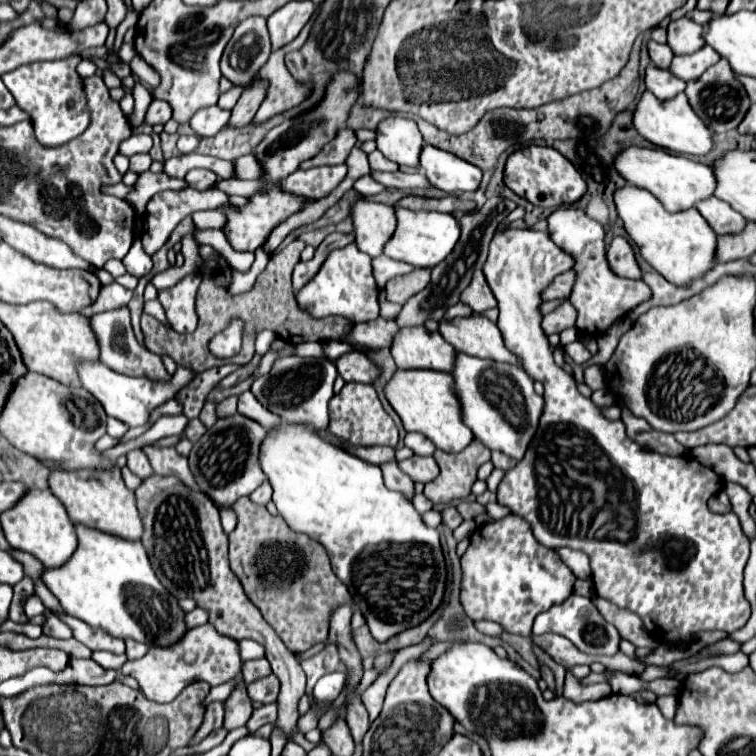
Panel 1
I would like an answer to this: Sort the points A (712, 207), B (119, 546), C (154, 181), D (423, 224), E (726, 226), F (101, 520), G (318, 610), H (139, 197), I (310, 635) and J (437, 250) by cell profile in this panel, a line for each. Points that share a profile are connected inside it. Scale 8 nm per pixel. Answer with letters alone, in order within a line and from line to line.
A E
B
C H
D J
F
G I

